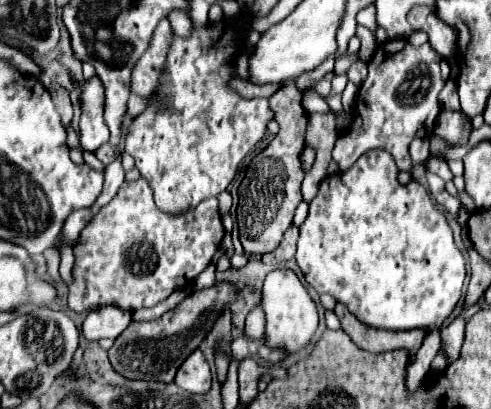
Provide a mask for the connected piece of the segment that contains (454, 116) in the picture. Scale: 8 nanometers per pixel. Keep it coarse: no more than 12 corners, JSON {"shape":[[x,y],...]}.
{"shape":[[442,111],[434,133],[466,145],[472,133],[462,111]]}

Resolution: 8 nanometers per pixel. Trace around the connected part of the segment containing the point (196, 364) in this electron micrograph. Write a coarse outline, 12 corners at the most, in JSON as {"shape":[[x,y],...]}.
{"shape":[[196,349],[174,383],[190,393],[210,389],[210,367]]}

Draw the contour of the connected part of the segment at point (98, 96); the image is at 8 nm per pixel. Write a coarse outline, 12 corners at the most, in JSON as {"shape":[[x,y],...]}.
{"shape":[[96,75],[82,83],[80,145],[96,151],[110,137],[104,87]]}

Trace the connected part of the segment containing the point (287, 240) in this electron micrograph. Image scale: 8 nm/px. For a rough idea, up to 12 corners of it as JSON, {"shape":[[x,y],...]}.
{"shape":[[298,227],[284,233],[282,243],[274,251],[278,261],[292,259],[296,253]]}

